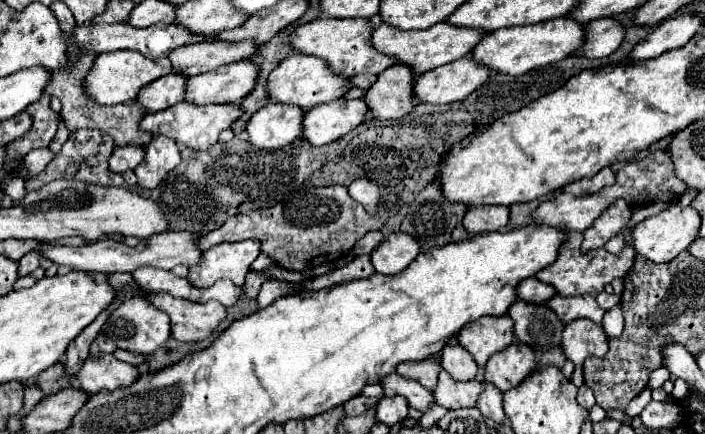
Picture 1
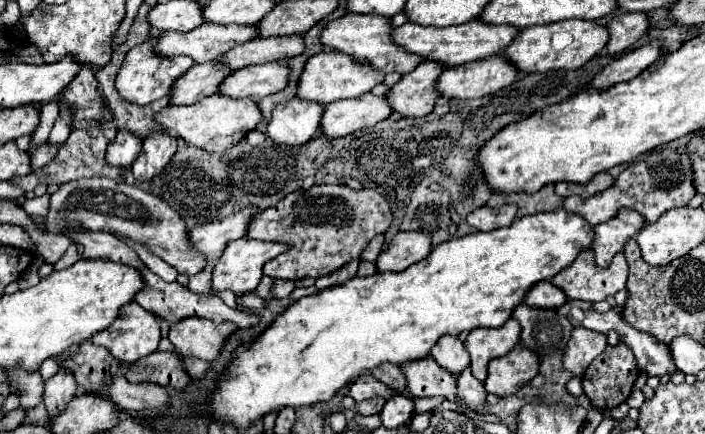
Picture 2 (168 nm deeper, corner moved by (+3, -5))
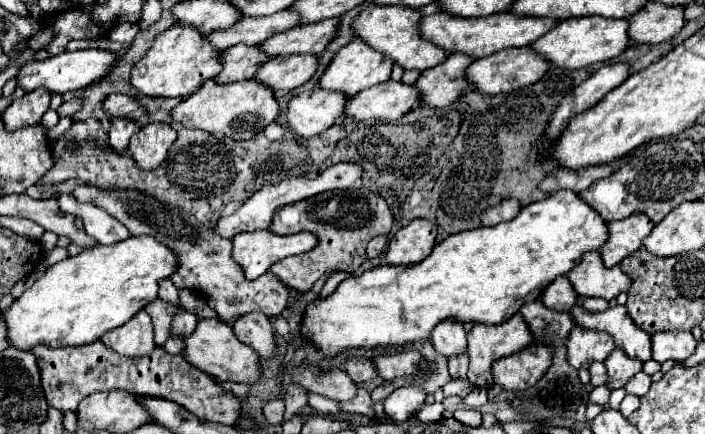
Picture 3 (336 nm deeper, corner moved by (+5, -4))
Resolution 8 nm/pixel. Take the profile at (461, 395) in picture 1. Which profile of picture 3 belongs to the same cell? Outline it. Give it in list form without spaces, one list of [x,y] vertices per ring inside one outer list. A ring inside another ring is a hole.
[[[403,350],[397,354],[385,354],[377,356],[375,364],[379,370],[379,376],[383,380],[395,380],[403,376],[415,376],[419,372],[419,362],[421,354],[417,350]]]

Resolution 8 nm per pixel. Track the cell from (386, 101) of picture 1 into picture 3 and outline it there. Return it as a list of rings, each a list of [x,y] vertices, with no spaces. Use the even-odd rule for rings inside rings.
[[[451,54],[443,64],[421,72],[413,84],[419,92],[419,104],[427,108],[445,108],[453,104],[467,88],[463,74],[471,62],[467,54]]]

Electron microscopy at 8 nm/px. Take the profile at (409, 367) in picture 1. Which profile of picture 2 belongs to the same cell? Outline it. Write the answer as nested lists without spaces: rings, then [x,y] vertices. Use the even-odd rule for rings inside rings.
[[[385,363],[385,365],[381,365],[381,367],[375,367],[375,369],[371,371],[371,375],[373,375],[377,381],[385,383],[387,387],[391,387],[391,389],[399,389],[399,391],[405,389],[405,377],[401,375],[401,369],[399,369],[397,365]]]

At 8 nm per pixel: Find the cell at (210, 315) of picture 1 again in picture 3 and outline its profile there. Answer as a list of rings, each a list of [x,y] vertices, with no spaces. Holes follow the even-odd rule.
[[[201,318],[197,322],[197,328],[187,334],[187,338],[183,340],[185,348],[183,348],[183,358],[193,364],[195,368],[211,374],[213,378],[221,380],[221,382],[241,382],[241,384],[253,384],[261,370],[259,370],[259,354],[255,354],[255,350],[251,350],[251,346],[239,342],[239,338],[233,334],[231,326],[227,326],[225,322],[217,320],[217,318]]]

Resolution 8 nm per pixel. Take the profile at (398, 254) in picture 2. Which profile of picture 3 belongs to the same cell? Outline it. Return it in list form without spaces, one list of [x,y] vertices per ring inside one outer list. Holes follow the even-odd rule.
[[[413,220],[409,226],[401,228],[387,246],[387,264],[407,266],[417,264],[427,258],[435,246],[437,228],[427,220]]]

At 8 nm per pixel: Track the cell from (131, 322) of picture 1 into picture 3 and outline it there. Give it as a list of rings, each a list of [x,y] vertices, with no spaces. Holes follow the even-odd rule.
[[[141,310],[139,314],[135,314],[135,318],[131,318],[123,326],[103,334],[101,342],[127,358],[143,358],[151,354],[151,350],[155,348],[151,318]]]

